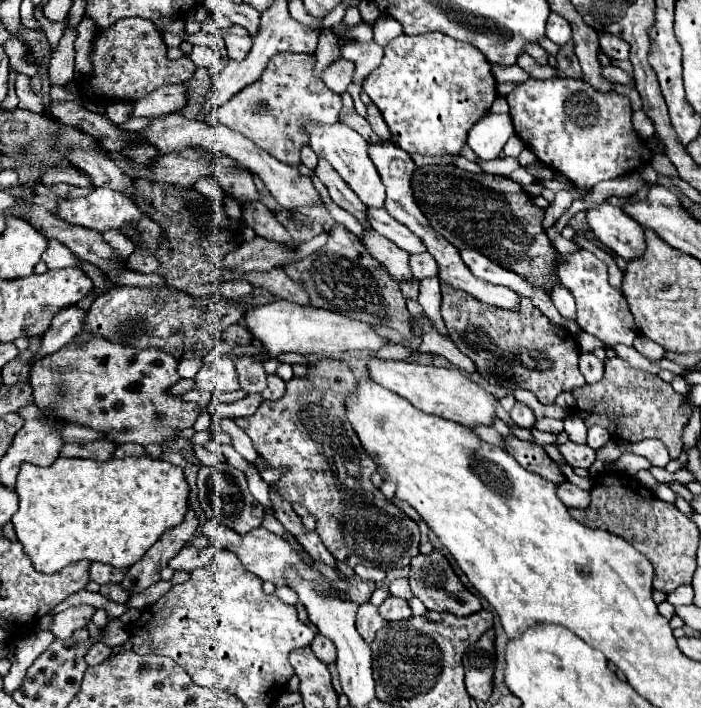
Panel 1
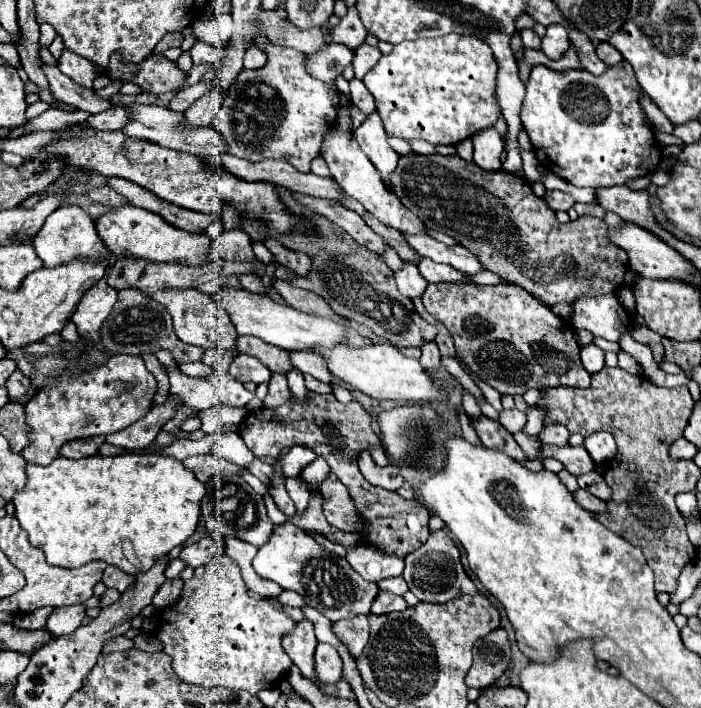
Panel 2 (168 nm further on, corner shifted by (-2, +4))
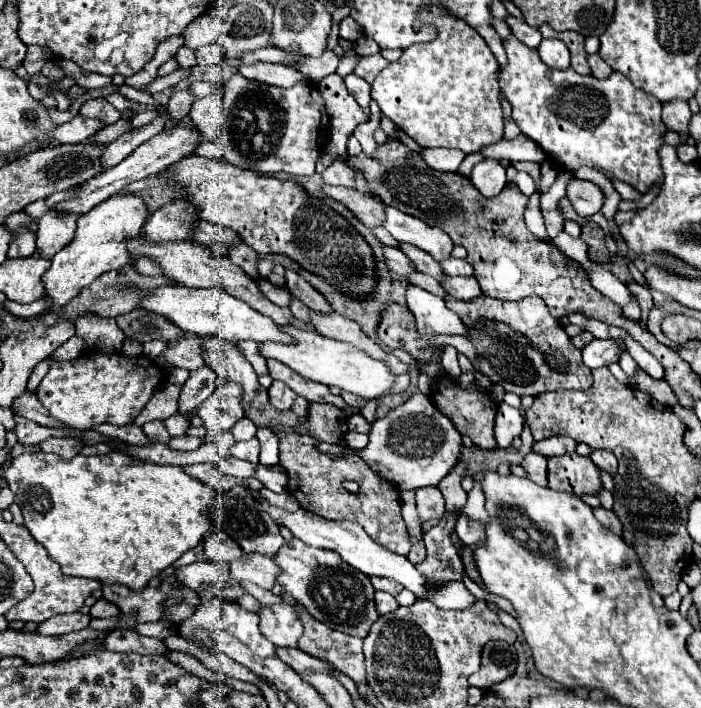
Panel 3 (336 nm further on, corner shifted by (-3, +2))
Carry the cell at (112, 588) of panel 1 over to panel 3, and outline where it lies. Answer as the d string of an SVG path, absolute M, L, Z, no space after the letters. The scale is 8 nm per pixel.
M103 597L97 599L97 603L91 607L91 617L117 617L119 609L117 605L109 605L109 601L105 601Z

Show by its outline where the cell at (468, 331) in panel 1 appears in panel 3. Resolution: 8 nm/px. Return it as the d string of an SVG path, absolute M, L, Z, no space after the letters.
M445 295L445 305L459 315L467 327L467 339L477 351L477 365L483 375L491 379L493 385L501 385L505 391L515 395L539 395L555 389L589 389L593 379L591 371L581 361L581 351L571 343L559 319L551 317L545 303L539 297L525 297L521 301L501 301L493 297L475 297L473 301L457 301L451 295Z

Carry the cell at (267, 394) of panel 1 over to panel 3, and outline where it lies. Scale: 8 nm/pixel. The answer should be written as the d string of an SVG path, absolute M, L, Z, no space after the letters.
M273 381L273 385L269 387L269 401L275 409L279 411L287 411L291 409L293 401L295 401L295 393L283 383L283 381Z

